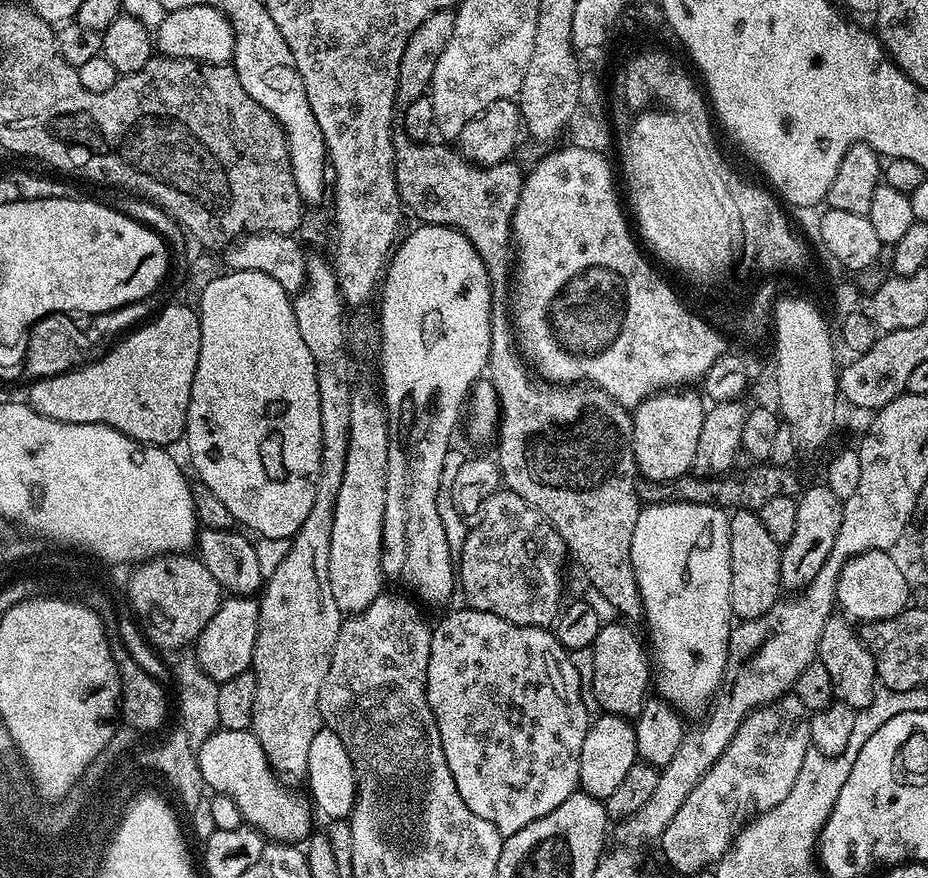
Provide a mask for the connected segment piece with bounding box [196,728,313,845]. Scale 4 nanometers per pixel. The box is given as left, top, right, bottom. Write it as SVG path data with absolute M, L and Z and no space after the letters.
M225 728L212 732L198 745L196 758L205 785L209 789L212 787L213 793L234 798L238 810L242 810L245 825L255 828L272 842L295 845L307 841L313 831L309 801L303 795L295 796L288 789L291 787L285 786L272 771L262 746L251 731Z

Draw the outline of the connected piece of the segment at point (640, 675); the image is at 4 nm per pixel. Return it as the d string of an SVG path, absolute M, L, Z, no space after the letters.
M601 623L598 638L594 638L592 643L594 682L590 696L596 699L601 713L634 718L650 696L650 658L642 640L640 645L639 638L628 629L631 627L627 623L619 623Z

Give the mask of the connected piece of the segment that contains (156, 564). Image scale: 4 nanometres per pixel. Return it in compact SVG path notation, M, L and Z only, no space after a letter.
M165 554L152 560L145 560L131 569L132 577L128 580L128 600L136 620L142 625L147 640L157 649L180 648L183 644L191 645L200 636L200 631L218 614L222 589L214 582L214 574L192 554Z

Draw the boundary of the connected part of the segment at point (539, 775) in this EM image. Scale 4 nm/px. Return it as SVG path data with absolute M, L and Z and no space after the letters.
M471 606L463 607L457 612L450 613L449 616L442 617L432 628L430 662L426 670L424 689L428 695L428 705L432 711L436 733L440 735L440 745L444 751L446 766L450 766L450 774L454 778L454 786L462 802L466 802L466 806L470 806L470 810L474 810L478 818L486 818L486 822L490 822L499 830L500 835L505 837L518 834L522 826L530 826L530 822L550 814L554 806L562 806L562 802L566 802L566 798L570 798L570 794L579 789L578 758L582 754L582 742L588 733L590 715L588 716L588 708L584 705L586 696L580 690L578 674L572 665L572 657L568 649L557 642L555 635L547 627L531 628L521 624L511 624L509 620L498 614L481 612L480 609Z

